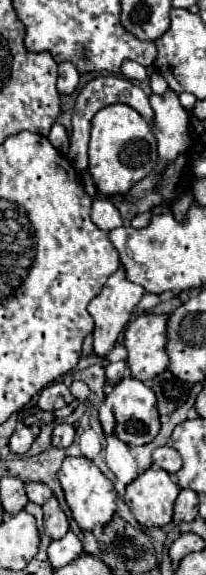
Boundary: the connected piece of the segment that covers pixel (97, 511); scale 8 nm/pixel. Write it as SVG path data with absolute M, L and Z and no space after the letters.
M66 457L58 479L60 479L60 485L64 489L64 497L66 497L70 511L72 511L72 517L82 531L92 531L96 525L110 523L112 515L116 513L116 493L110 493L114 489L114 485L94 465L94 461L90 461L86 457Z

